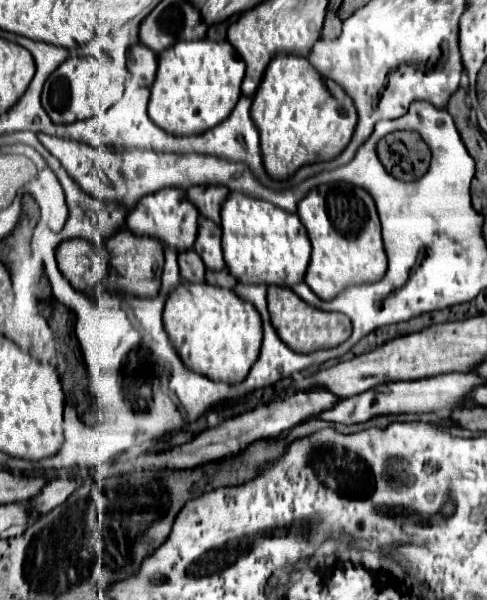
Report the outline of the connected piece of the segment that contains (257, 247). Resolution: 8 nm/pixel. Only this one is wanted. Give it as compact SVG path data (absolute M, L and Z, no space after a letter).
M230 193L222 207L222 249L226 267L238 283L262 283L288 289L304 281L312 253L310 239L298 215L242 193Z

